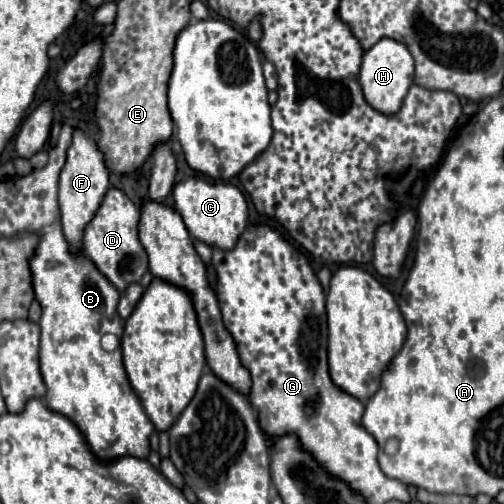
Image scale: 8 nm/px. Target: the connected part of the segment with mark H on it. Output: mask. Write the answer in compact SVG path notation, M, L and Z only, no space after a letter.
M381 39L363 55L359 81L365 93L365 101L383 115L395 115L401 109L401 103L413 83L413 73L415 69L413 69L413 57L409 49L403 43L397 43L393 39Z

